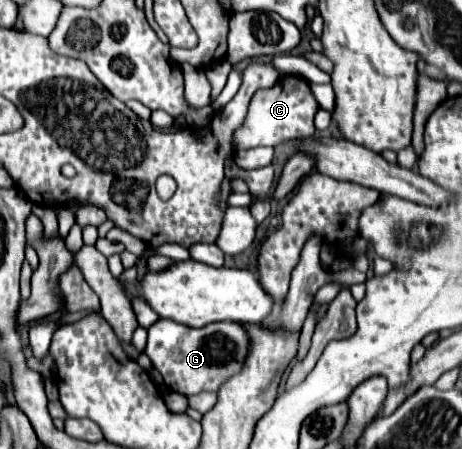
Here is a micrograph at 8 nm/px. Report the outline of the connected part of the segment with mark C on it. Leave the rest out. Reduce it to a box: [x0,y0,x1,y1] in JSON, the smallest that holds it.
[233,76,319,152]

